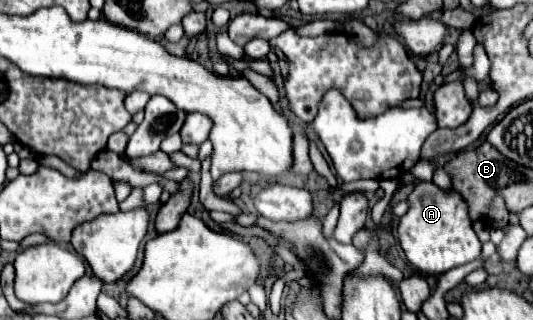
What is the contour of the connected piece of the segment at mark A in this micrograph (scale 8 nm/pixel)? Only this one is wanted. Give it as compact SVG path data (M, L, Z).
M419 182L409 194L409 210L399 222L399 242L407 260L425 274L445 274L481 256L481 242L471 228L467 204L455 192L443 192L431 182Z

